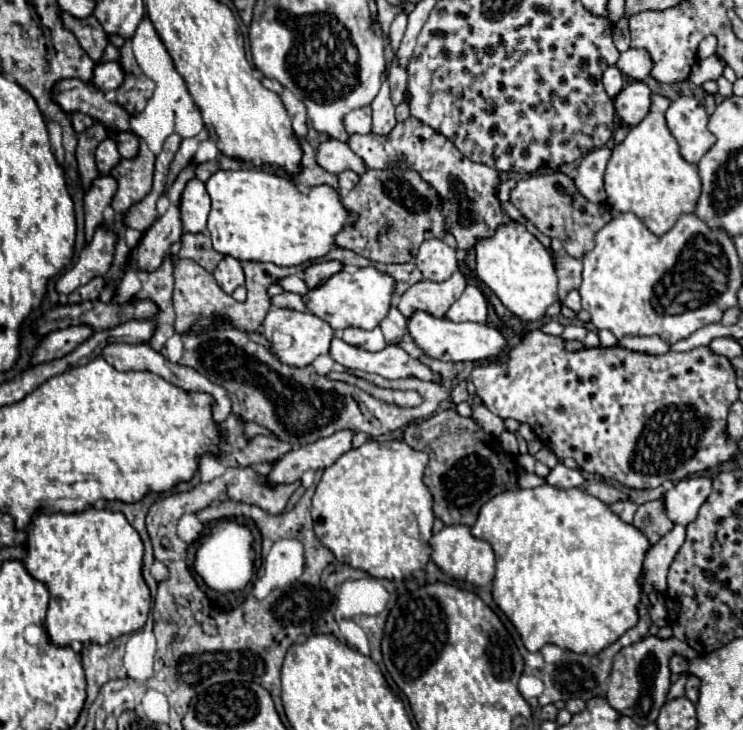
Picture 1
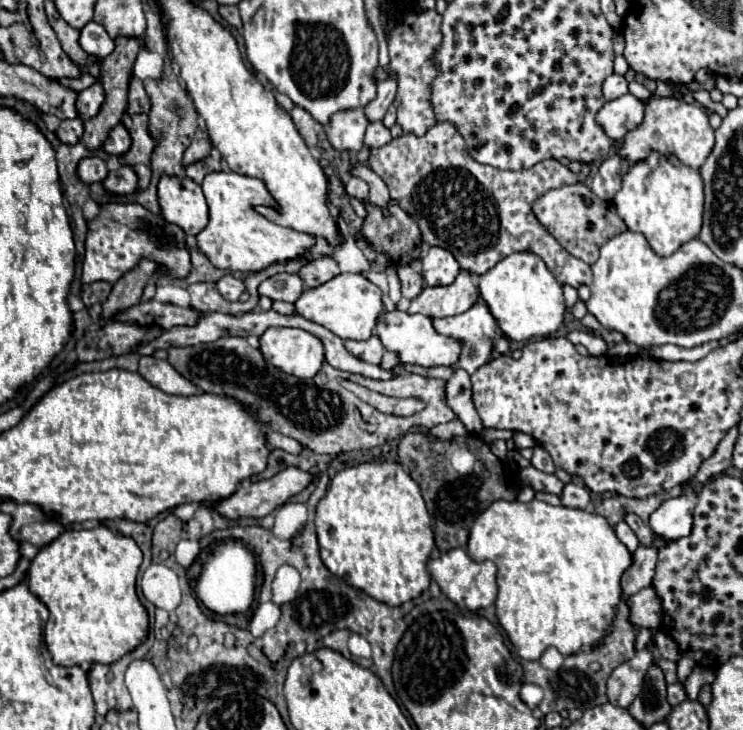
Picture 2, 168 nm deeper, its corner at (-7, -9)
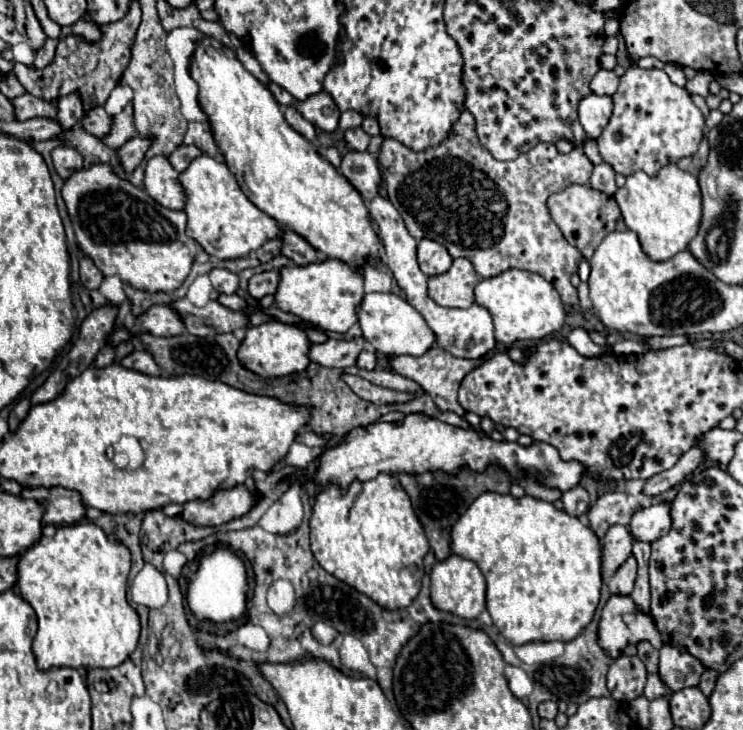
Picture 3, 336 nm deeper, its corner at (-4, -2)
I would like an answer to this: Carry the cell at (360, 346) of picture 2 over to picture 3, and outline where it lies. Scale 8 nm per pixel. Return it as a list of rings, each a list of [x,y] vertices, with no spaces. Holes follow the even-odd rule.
[[[329,338],[323,344],[313,344],[309,356],[313,362],[329,368],[347,368],[353,366],[365,348],[365,338],[351,338],[351,340],[335,340]]]

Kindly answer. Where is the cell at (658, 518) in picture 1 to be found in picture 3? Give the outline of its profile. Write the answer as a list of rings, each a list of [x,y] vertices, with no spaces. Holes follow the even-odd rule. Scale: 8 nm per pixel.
[[[631,554],[621,566],[619,570],[607,580],[607,586],[611,590],[611,594],[631,594],[633,592],[633,584],[637,578],[637,560]]]

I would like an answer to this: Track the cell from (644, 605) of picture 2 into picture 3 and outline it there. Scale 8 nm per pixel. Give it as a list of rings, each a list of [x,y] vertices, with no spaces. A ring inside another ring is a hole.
[[[611,596],[599,622],[599,644],[617,658],[627,644],[649,642],[657,650],[663,646],[661,634],[653,628],[653,618],[643,614],[631,596]]]

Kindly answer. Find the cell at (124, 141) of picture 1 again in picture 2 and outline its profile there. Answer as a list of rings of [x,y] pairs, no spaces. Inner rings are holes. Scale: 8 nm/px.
[[[118,123],[118,125],[110,131],[108,139],[106,139],[104,145],[102,145],[102,149],[104,149],[106,153],[110,153],[110,155],[122,155],[122,153],[128,151],[128,147],[130,147],[130,135],[128,135],[128,131],[126,131],[126,127],[124,127],[122,123]]]

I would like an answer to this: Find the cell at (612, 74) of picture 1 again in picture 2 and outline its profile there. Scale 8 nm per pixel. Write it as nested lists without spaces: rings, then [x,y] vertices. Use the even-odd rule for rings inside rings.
[[[614,73],[614,75],[610,75],[604,81],[602,91],[604,91],[604,99],[606,101],[612,101],[612,99],[618,99],[618,97],[622,97],[622,95],[628,93],[628,83],[626,83],[626,79],[622,75],[616,75]]]

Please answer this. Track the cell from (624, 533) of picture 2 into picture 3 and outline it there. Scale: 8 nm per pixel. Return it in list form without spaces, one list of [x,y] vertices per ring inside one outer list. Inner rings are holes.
[[[613,526],[603,538],[603,572],[615,574],[615,570],[631,556],[631,536],[627,526]]]

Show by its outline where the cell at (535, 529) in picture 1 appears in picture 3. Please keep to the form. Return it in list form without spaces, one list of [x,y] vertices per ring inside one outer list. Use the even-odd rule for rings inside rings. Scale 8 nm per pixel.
[[[485,492],[481,494],[469,508],[467,512],[457,520],[457,524],[453,526],[451,532],[451,550],[455,554],[459,554],[461,558],[473,560],[479,564],[485,580],[487,580],[487,610],[493,618],[493,624],[499,628],[499,632],[505,636],[505,640],[513,646],[523,646],[529,642],[537,642],[537,640],[559,640],[559,642],[569,642],[573,640],[573,636],[577,636],[577,632],[581,632],[581,628],[585,628],[585,624],[589,624],[589,620],[593,620],[599,598],[601,598],[601,542],[597,538],[597,534],[591,530],[591,526],[583,524],[577,516],[569,516],[565,510],[557,510],[551,502],[533,498],[533,496],[523,496],[523,498],[513,498],[511,494],[501,496],[497,492]]]

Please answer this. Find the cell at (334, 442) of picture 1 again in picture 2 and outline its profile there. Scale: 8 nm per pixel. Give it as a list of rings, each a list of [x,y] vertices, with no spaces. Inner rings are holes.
[[[286,467],[284,471],[280,471],[278,475],[274,475],[272,479],[264,479],[264,481],[256,481],[248,487],[238,487],[234,495],[230,495],[228,499],[222,499],[216,503],[216,511],[226,517],[226,519],[242,519],[242,517],[266,517],[268,513],[272,513],[276,507],[284,505],[290,497],[294,497],[296,493],[300,493],[308,483],[310,483],[310,475],[298,467]]]

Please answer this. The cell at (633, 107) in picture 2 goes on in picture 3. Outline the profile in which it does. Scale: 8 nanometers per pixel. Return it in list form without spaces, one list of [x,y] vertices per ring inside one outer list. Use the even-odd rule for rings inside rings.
[[[591,94],[579,102],[579,120],[591,138],[597,138],[603,132],[611,114],[613,114],[611,96]]]

